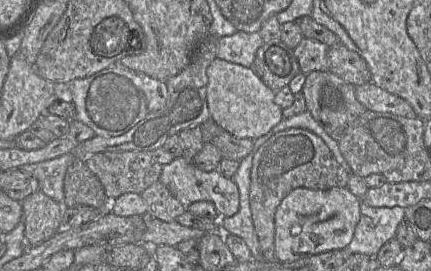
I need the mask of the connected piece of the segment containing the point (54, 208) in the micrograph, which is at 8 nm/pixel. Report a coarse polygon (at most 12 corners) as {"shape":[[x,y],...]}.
{"shape":[[38,190],[22,201],[26,248],[61,229],[64,206]]}

